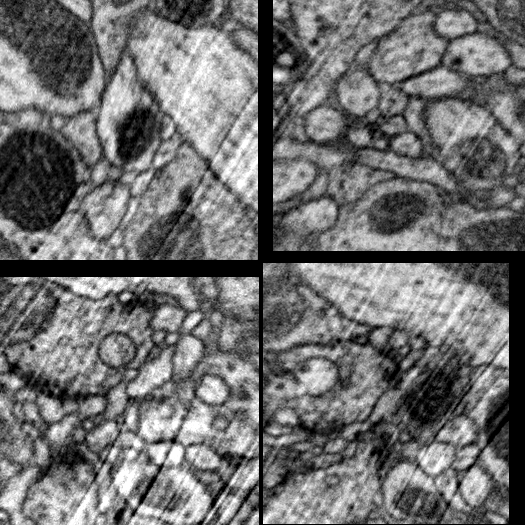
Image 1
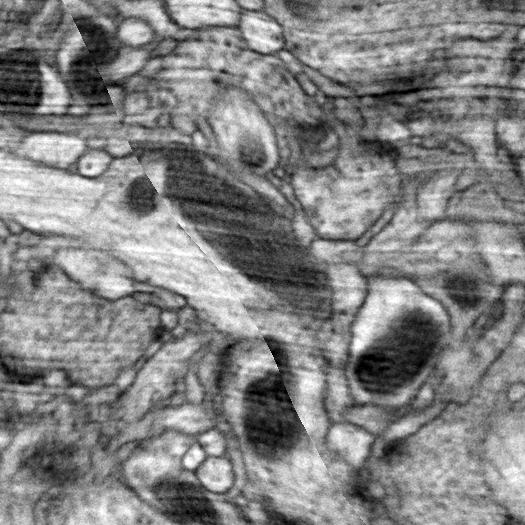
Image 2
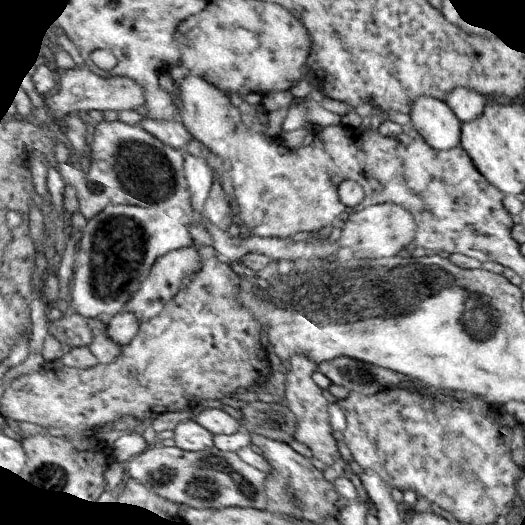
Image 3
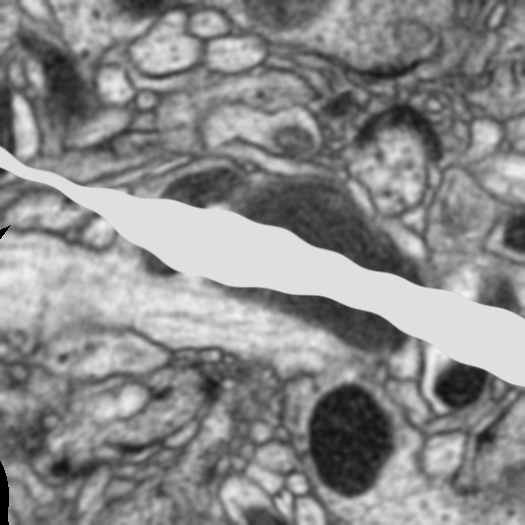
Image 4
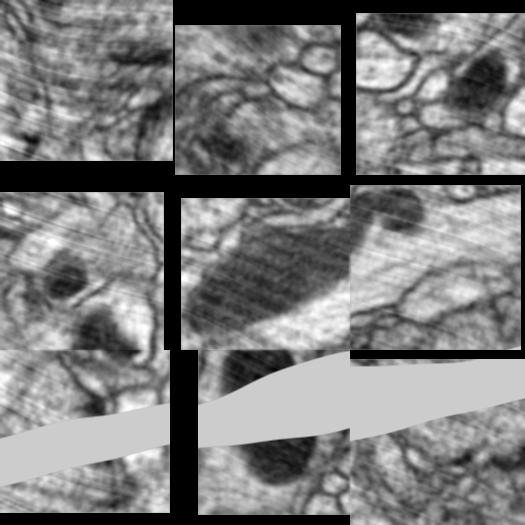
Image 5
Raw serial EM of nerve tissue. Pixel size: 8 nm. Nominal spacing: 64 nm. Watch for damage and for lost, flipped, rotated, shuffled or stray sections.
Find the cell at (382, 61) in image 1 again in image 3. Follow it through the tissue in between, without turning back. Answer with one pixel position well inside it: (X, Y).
(502, 147)

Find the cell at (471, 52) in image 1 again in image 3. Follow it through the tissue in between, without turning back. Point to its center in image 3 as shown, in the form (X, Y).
(435, 124)

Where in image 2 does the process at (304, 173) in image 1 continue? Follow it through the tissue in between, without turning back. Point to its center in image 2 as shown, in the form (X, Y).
(56, 151)

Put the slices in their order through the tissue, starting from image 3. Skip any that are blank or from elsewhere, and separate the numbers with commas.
3, 2, 5, 4, 1

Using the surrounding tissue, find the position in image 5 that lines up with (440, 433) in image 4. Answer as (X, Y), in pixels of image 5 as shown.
(143, 387)

